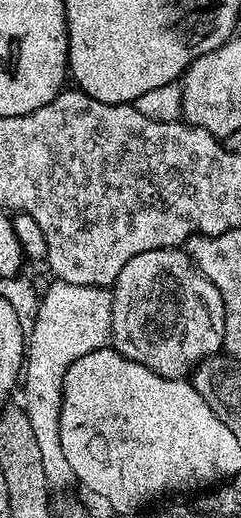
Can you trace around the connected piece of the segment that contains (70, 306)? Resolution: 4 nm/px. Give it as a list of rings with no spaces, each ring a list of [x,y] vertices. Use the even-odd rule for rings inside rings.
[[[56,281],[55,286],[51,286],[46,291],[42,291],[39,300],[39,311],[37,312],[37,320],[33,324],[33,332],[26,335],[25,338],[25,373],[21,378],[21,390],[23,386],[22,405],[25,407],[29,420],[33,424],[33,433],[37,436],[37,444],[41,451],[41,464],[45,464],[45,476],[47,477],[48,487],[72,485],[75,482],[75,473],[73,468],[69,468],[69,459],[65,456],[65,451],[61,448],[61,432],[59,431],[59,416],[61,414],[61,404],[63,403],[63,381],[65,380],[65,372],[78,360],[78,358],[86,358],[89,352],[94,350],[102,350],[111,342],[111,292],[110,289],[102,286],[78,286],[77,284],[69,284],[68,282]]]

